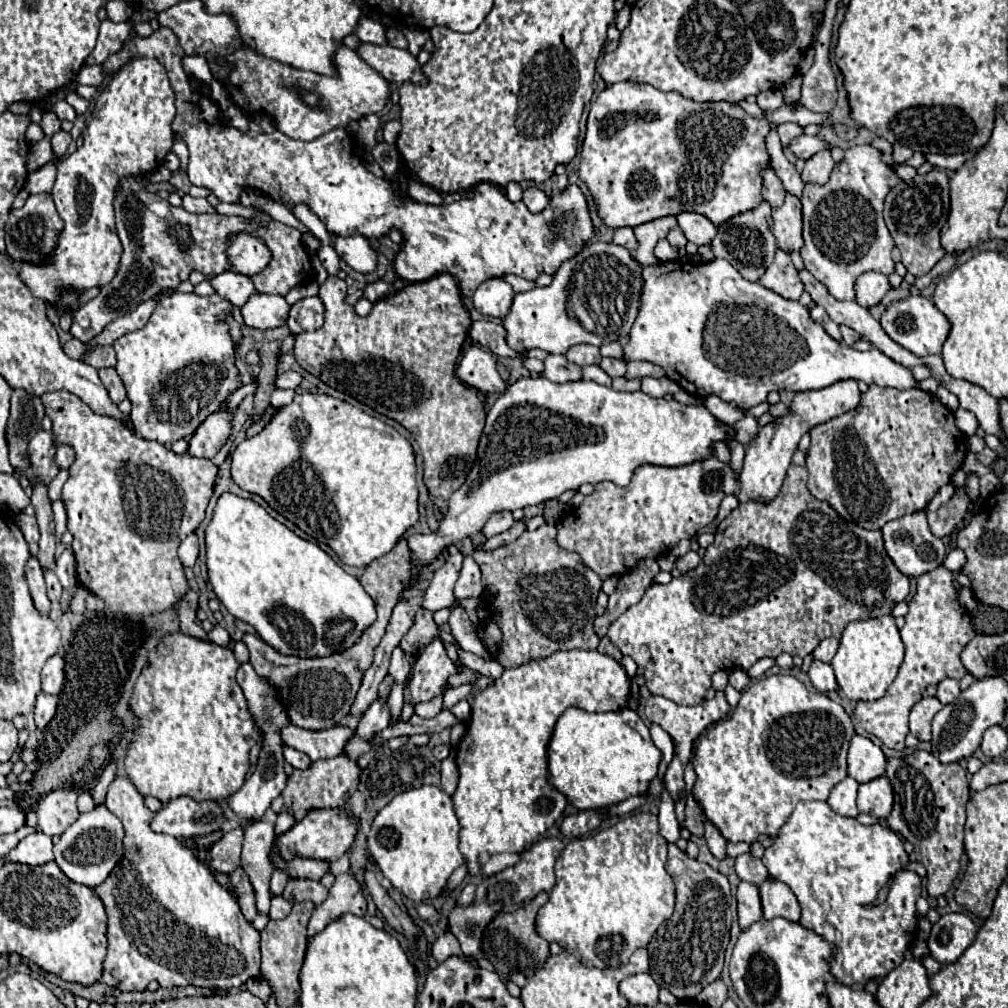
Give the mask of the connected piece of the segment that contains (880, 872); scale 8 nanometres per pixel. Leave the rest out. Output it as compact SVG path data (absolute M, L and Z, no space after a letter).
M800 802L796 806L796 810L792 812L790 820L786 822L786 826L782 828L782 832L776 836L774 844L770 848L766 848L764 856L762 856L762 862L766 866L766 870L770 872L770 876L774 880L780 880L784 884L790 886L790 890L794 892L794 896L798 898L798 904L802 908L802 918L800 918L800 924L804 924L804 928L824 936L824 940L828 944L832 944L832 960L830 960L830 974L840 982L840 984L846 984L846 986L852 986L856 982L862 982L866 984L868 980L872 978L878 978L878 976L886 976L888 972L892 972L902 960L904 960L904 952L906 948L910 946L910 942L914 940L914 934L916 934L916 924L918 924L918 918L916 918L916 900L920 898L922 894L922 878L912 872L912 870L906 870L904 866L910 862L908 860L908 854L902 846L902 840L898 838L896 832L892 832L890 828L884 828L880 824L874 824L874 826L864 826L860 824L856 818L844 818L840 814L836 814L826 802Z

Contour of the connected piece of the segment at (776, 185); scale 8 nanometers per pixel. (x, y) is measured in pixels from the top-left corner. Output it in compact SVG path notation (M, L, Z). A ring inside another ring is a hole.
M766 168L762 172L762 178L764 178L764 186L762 186L762 196L764 200L772 206L772 208L778 208L780 204L784 204L784 196L786 196L786 190L782 186L782 182L778 180L778 176L774 174L772 168Z

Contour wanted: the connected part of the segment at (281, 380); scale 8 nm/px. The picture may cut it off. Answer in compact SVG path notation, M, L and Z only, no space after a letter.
M282 372L278 378L276 378L276 386L278 388L296 388L298 384L302 382L302 376L298 372Z

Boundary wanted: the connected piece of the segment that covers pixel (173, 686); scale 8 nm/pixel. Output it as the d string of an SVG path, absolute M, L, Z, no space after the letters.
M172 634L168 638L164 638L158 646L156 652L150 654L150 666L144 668L142 676L136 680L136 688L134 688L134 698L132 698L132 710L140 716L140 730L134 738L134 742L130 744L128 748L128 756L124 760L126 764L126 772L130 776L130 780L134 782L134 786L138 788L138 792L142 796L154 796L158 798L160 802L168 802L172 798L178 798L178 796L192 796L192 800L226 800L230 798L232 794L236 794L242 784L244 784L244 778L250 770L250 748L260 740L260 734L254 726L254 720L248 712L248 702L244 700L244 694L242 694L242 688L236 684L236 668L240 668L240 664L236 662L234 658L234 652L230 648L220 648L212 642L204 642L204 640L196 640L196 638L190 638L190 636L184 636L184 634Z

